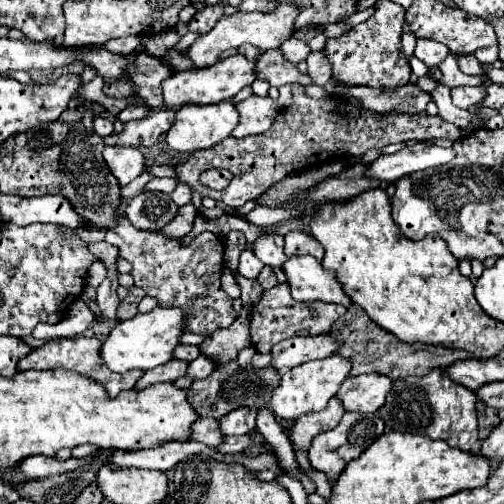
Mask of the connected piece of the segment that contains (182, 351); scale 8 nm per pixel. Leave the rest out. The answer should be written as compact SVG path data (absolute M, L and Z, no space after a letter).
M180 344L180 346L174 350L174 356L180 358L180 360L186 360L186 362L192 362L194 358L200 356L200 348L198 348L198 346L184 346L184 344Z

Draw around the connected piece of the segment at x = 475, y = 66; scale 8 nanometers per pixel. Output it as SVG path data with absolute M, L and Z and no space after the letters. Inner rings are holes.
M472 54L460 56L460 58L458 58L458 66L460 66L460 70L462 70L464 74L474 74L474 76L482 76L482 74L484 74L480 62L478 62Z

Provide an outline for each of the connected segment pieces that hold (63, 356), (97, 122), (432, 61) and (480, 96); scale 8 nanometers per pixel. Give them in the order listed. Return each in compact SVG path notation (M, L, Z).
M76 336L76 338L62 338L62 340L50 340L44 346L32 350L22 362L18 362L18 370L52 370L52 368L66 368L66 370L76 370L80 374L86 374L88 378L94 378L98 382L102 382L108 390L110 396L118 396L122 390L132 390L134 384L138 382L138 378L144 374L142 370L130 370L124 374L116 374L112 372L100 358L100 348L102 348L102 340L98 338L84 338L84 336Z
M108 116L94 117L93 126L96 128L96 134L100 134L102 138L104 138L104 136L110 136L110 134L114 132L113 122Z
M418 38L416 50L414 50L414 56L420 58L430 68L438 66L448 54L450 50L444 44L438 44L436 40L430 40L430 38Z
M480 84L480 86L462 86L462 88L452 90L454 104L462 110L468 110L470 106L478 104L480 100L484 100L484 96L486 96L486 86L484 84Z

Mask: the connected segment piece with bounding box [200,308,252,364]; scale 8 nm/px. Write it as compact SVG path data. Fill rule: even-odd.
M242 308L234 324L230 324L228 328L216 330L200 344L202 354L206 354L208 358L214 358L220 364L234 360L238 352L250 344L250 328L248 328L250 318L252 318L252 312L248 308Z

